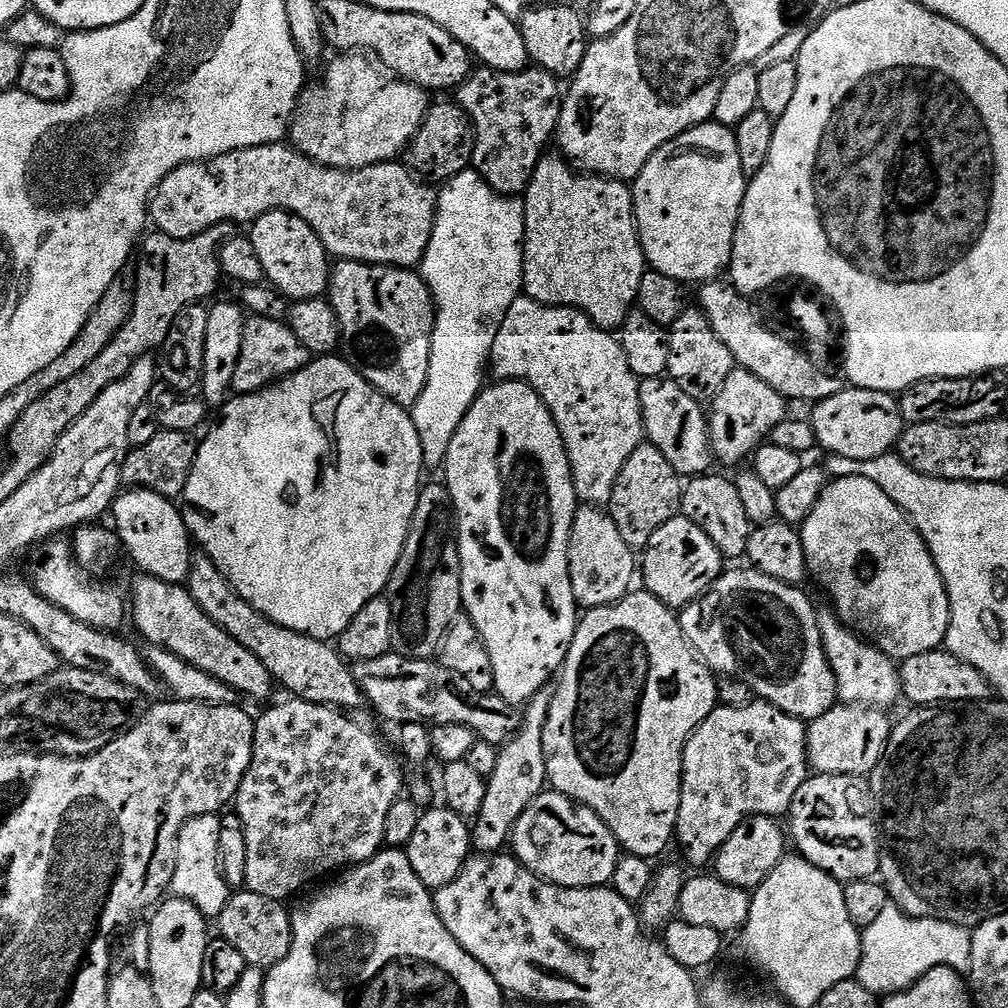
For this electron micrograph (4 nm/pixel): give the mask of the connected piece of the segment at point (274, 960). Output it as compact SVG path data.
M236 890L214 924L220 927L219 939L230 942L238 954L242 954L245 965L267 970L273 968L282 958L286 958L292 945L292 918L289 909L279 900L262 898L247 890Z

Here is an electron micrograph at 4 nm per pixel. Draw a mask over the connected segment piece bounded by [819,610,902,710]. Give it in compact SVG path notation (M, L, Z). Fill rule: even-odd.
M821 611L820 633L824 642L824 653L834 670L839 699L846 704L858 704L861 708L891 709L891 704L901 699L900 670L897 661L887 656L875 643L861 637L840 621L835 611Z

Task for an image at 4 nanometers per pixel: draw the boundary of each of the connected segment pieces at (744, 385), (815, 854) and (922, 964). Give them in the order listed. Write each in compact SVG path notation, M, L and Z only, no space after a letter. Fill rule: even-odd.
M737 367L726 378L726 386L710 404L708 437L712 440L712 454L724 464L740 464L749 459L761 444L771 437L774 426L778 426L789 415L789 401L778 390L766 386L762 378L754 378L750 370Z
M809 775L808 780L802 782L798 794L794 794L794 802L786 820L792 823L790 840L791 843L792 840L796 843L795 851L834 879L841 882L871 880L879 873L882 832L878 827L877 813L874 811L872 785L865 777Z
M891 902L882 914L878 914L876 921L863 929L860 945L862 954L855 979L878 998L887 998L893 992L905 992L935 968L952 968L964 974L972 967L972 932L967 927L951 924L948 920L917 920Z

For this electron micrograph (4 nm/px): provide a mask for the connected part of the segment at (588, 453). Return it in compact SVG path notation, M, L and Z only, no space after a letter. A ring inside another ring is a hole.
M521 294L514 302L510 302L510 310L506 310L506 318L502 318L502 326L498 326L498 338L494 338L494 346L490 357L490 372L497 381L523 380L529 388L542 398L542 402L550 410L558 430L562 434L562 442L566 446L568 461L572 467L572 481L576 491L577 501L584 506L606 506L610 502L610 494L614 494L614 482L618 482L618 474L622 474L622 466L626 466L626 458L638 450L640 444L645 443L644 419L642 418L642 406L640 405L640 380L637 379L626 362L626 354L623 353L621 341L609 329L599 328L578 308L550 308L546 304L534 302L531 298Z

